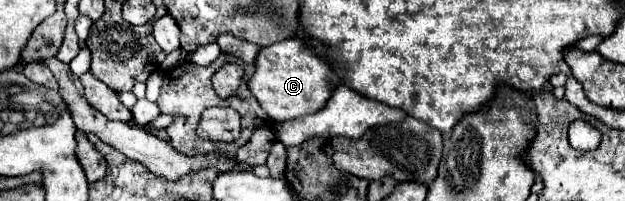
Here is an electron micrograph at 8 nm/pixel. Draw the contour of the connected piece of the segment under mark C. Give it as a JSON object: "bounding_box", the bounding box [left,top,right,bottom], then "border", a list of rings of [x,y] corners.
{"bounding_box":[249,39,339,121],"border":[[[285,39],[263,47],[257,61],[257,71],[249,81],[251,93],[273,121],[287,121],[321,111],[335,91],[335,85],[339,85],[337,73],[331,71],[331,67],[301,39]]]}

